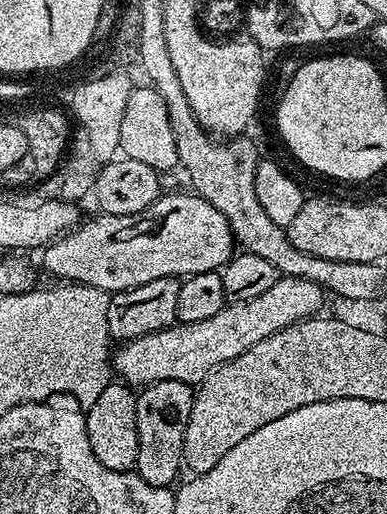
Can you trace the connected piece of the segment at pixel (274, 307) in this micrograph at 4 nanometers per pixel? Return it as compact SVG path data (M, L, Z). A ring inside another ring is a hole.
M278 277L271 289L251 297L251 301L226 302L215 317L206 317L203 321L180 321L171 327L164 327L155 333L143 337L126 339L116 348L111 363L122 380L134 388L140 389L159 381L183 381L196 385L206 379L221 363L247 353L251 345L259 345L271 333L279 333L292 323L299 323L318 314L321 302L327 298L326 292L318 283L309 279L290 279Z

